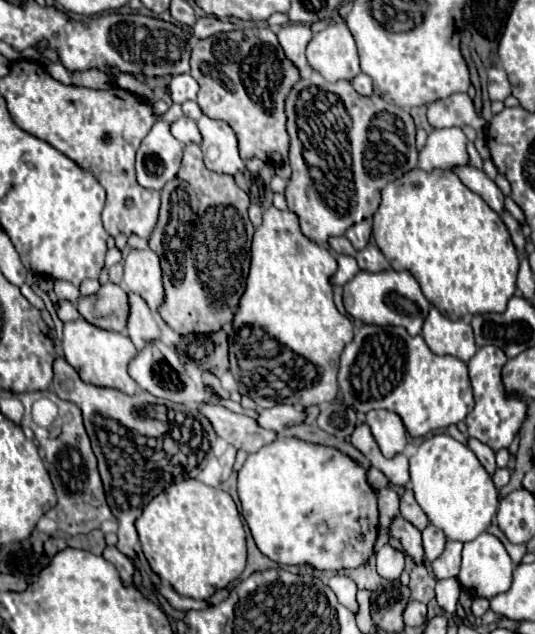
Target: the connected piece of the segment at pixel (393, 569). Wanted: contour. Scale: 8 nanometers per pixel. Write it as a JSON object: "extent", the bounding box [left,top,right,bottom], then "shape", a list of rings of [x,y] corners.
{"extent":[376,545,404,581],"shape":[[[384,545],[376,553],[376,565],[378,565],[378,573],[384,579],[396,581],[400,577],[400,573],[404,571],[404,553],[394,549],[392,545]]]}

